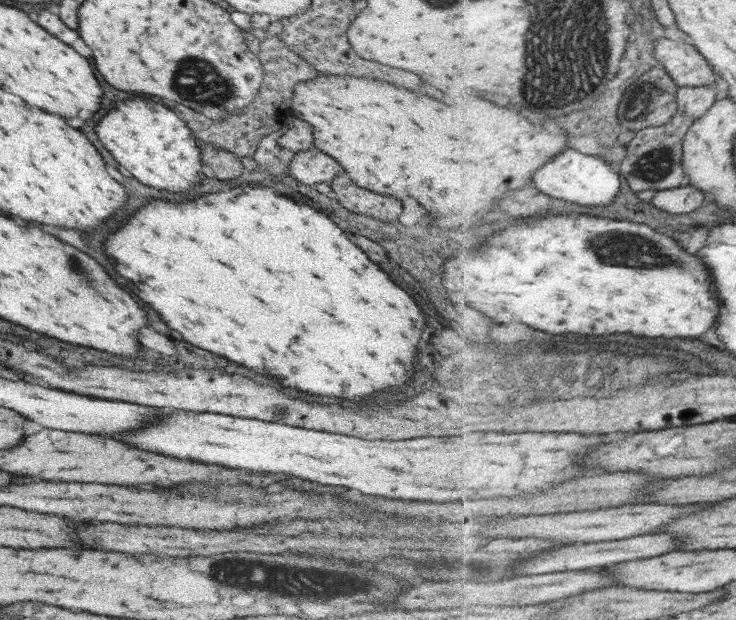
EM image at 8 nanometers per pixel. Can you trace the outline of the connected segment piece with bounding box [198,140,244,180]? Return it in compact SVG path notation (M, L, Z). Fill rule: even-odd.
M199 140L198 146L201 150L202 162L212 168L216 178L232 180L232 178L238 178L244 172L242 161L234 152Z

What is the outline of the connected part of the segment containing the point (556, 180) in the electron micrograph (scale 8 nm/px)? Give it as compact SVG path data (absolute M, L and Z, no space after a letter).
M569 148L549 162L547 166L536 174L538 188L554 198L562 198L568 202L588 204L588 206L607 207L616 202L622 192L622 178L620 173L614 172L610 163L598 155L588 155L576 149Z

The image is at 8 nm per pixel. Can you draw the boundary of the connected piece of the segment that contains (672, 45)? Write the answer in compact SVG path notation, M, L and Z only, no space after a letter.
M663 37L656 43L654 55L680 87L704 90L720 80L710 61L692 41Z

